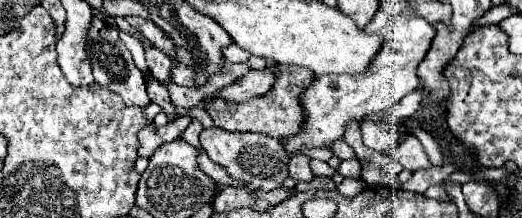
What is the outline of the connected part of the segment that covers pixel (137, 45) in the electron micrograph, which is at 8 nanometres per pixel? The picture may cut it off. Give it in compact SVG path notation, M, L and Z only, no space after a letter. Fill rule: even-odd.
M121 30L119 31L119 38L126 48L128 48L134 63L142 71L144 78L146 79L149 68L146 64L145 51L141 43L130 34Z

